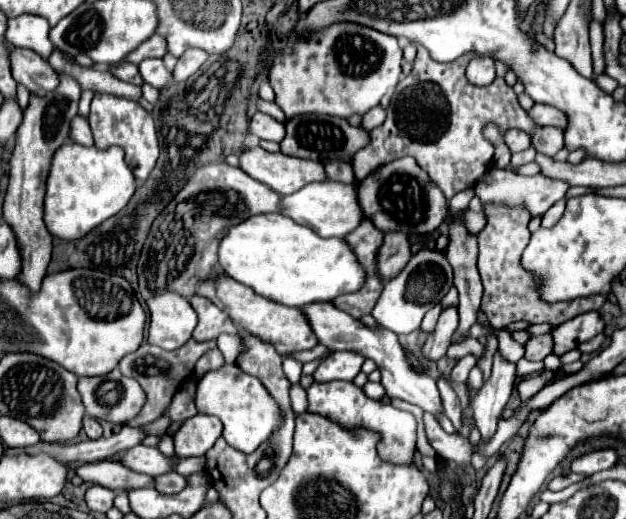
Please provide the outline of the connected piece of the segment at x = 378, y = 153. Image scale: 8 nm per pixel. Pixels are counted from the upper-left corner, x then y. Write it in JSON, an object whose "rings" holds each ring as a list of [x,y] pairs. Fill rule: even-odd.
{"rings":[[[416,45],[416,49],[418,49],[418,55],[414,61],[412,73],[398,83],[388,107],[386,121],[370,133],[370,143],[354,155],[354,171],[356,171],[356,179],[364,179],[372,171],[376,171],[376,167],[380,165],[390,163],[392,159],[398,159],[398,157],[412,155],[418,161],[418,165],[430,175],[430,179],[442,189],[446,199],[452,199],[458,191],[466,187],[474,187],[476,179],[480,179],[480,175],[484,175],[484,171],[488,171],[490,167],[494,145],[484,137],[484,127],[488,123],[494,123],[500,129],[502,137],[510,129],[532,133],[536,123],[520,107],[518,97],[514,95],[512,87],[504,83],[504,79],[496,79],[488,87],[474,87],[466,81],[464,71],[472,55],[464,55],[464,59],[456,59],[452,63],[438,63],[428,55],[428,51],[422,45]]]}

